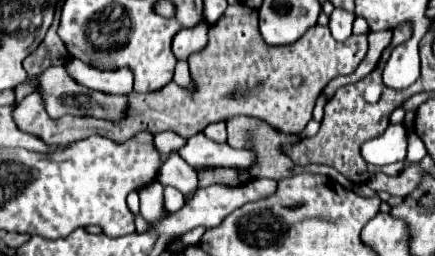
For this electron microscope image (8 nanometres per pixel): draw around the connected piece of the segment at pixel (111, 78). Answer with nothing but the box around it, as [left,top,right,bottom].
[67,58,131,94]

